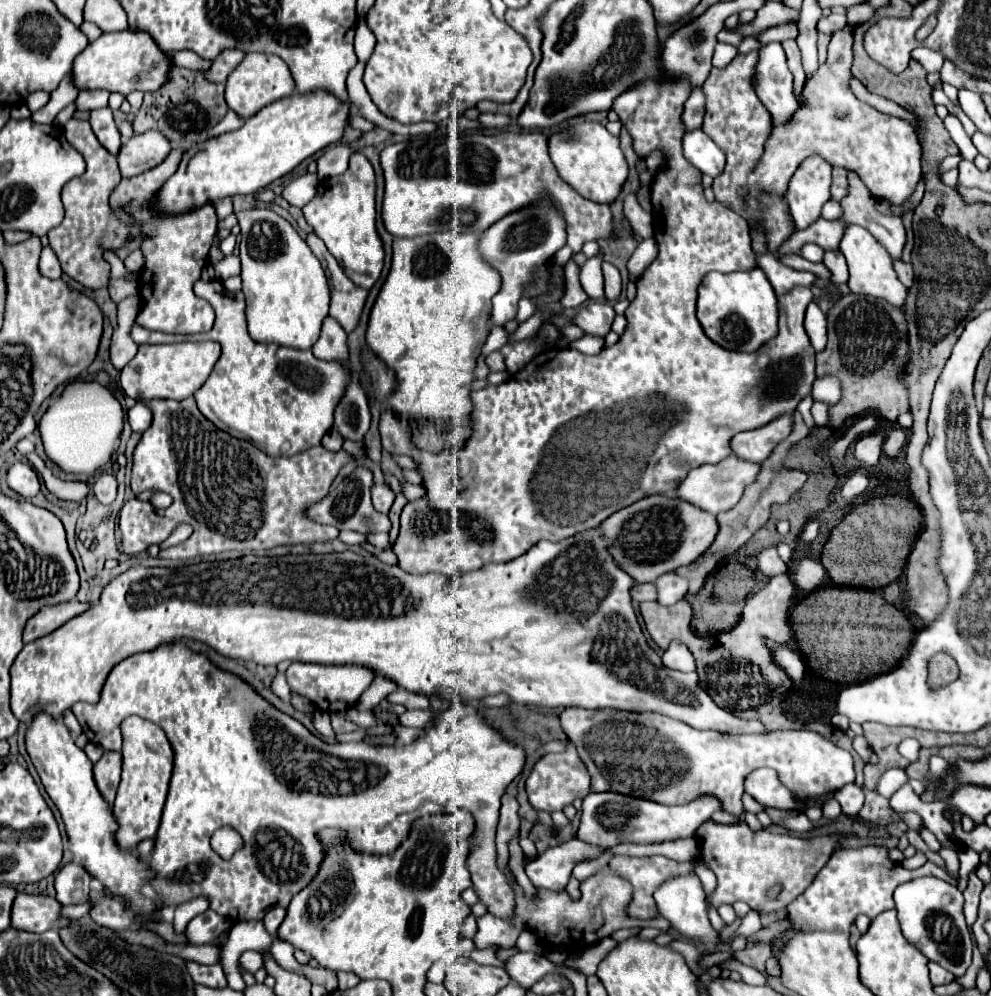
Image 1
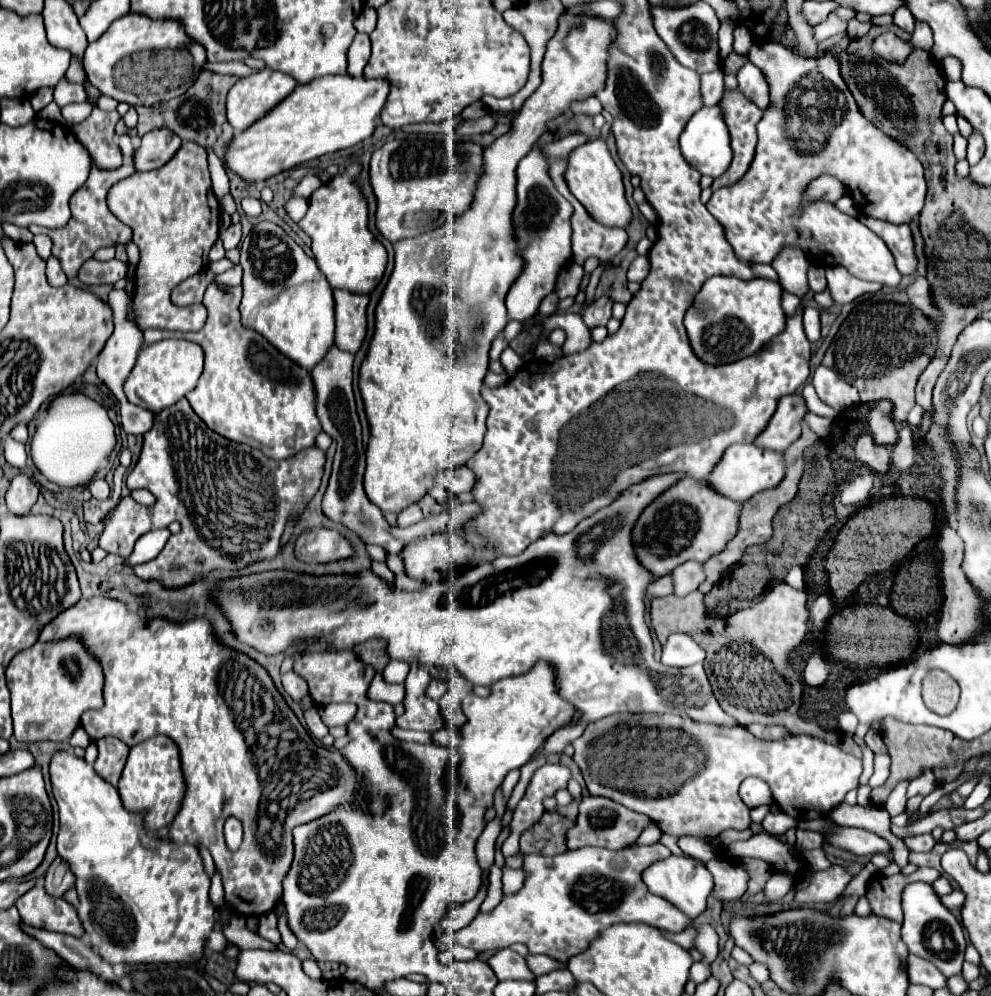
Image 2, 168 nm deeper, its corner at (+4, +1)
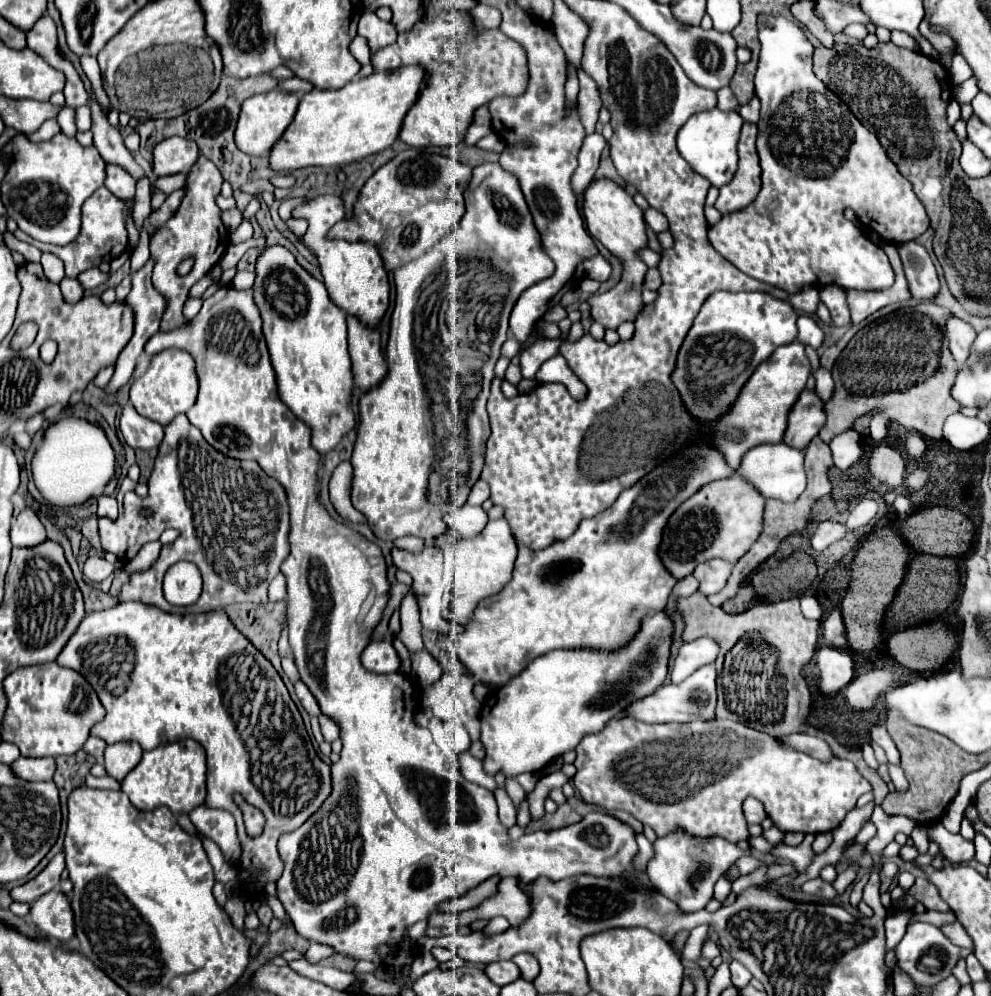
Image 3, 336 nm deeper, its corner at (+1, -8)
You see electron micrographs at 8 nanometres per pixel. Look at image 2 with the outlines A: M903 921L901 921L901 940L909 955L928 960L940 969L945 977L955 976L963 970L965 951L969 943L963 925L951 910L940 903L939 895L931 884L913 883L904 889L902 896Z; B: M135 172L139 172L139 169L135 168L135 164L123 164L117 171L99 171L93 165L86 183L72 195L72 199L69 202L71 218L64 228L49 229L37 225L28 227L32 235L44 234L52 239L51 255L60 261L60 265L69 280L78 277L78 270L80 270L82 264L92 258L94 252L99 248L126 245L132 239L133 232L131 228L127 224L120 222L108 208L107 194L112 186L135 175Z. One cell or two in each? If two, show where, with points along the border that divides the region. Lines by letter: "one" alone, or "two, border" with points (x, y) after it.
A: one
B: one

